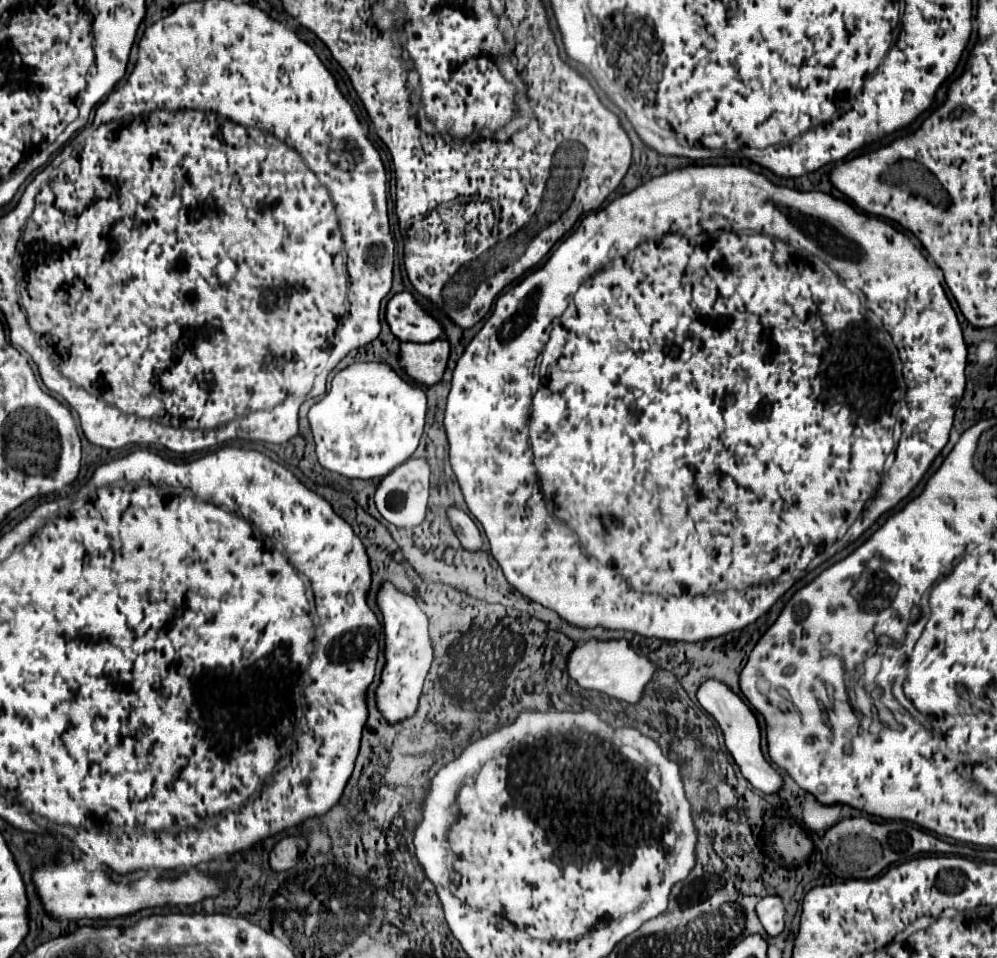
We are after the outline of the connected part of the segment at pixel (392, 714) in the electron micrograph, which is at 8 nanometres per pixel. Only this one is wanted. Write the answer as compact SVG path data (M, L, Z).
M385 581L377 591L377 607L383 615L385 665L381 671L381 681L375 689L375 703L385 721L389 725L395 725L415 715L423 681L433 659L433 649L427 633L427 615L417 607L411 595L399 591L393 583Z

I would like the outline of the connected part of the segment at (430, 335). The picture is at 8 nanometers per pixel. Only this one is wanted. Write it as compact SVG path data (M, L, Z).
M397 293L387 305L387 323L395 337L401 341L431 343L443 335L441 323L425 311L409 293Z

